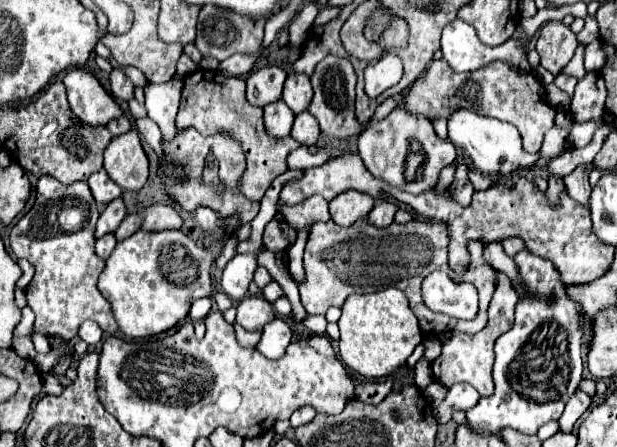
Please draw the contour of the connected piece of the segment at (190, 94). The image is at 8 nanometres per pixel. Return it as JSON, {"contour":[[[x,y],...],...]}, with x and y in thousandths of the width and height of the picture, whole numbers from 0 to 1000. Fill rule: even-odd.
{"contour":[[[319,157],[316,166],[303,170],[303,188],[287,255],[287,286],[290,291],[316,286],[329,304],[365,295],[384,309],[400,353],[400,380],[391,398],[391,430],[404,447],[423,447],[439,407],[465,380],[465,349],[475,336],[488,331],[488,322],[481,322],[481,313],[475,313],[472,304],[439,309],[429,295],[426,242],[417,242],[400,228],[394,174],[361,170],[358,161],[342,161],[342,157]]]}

